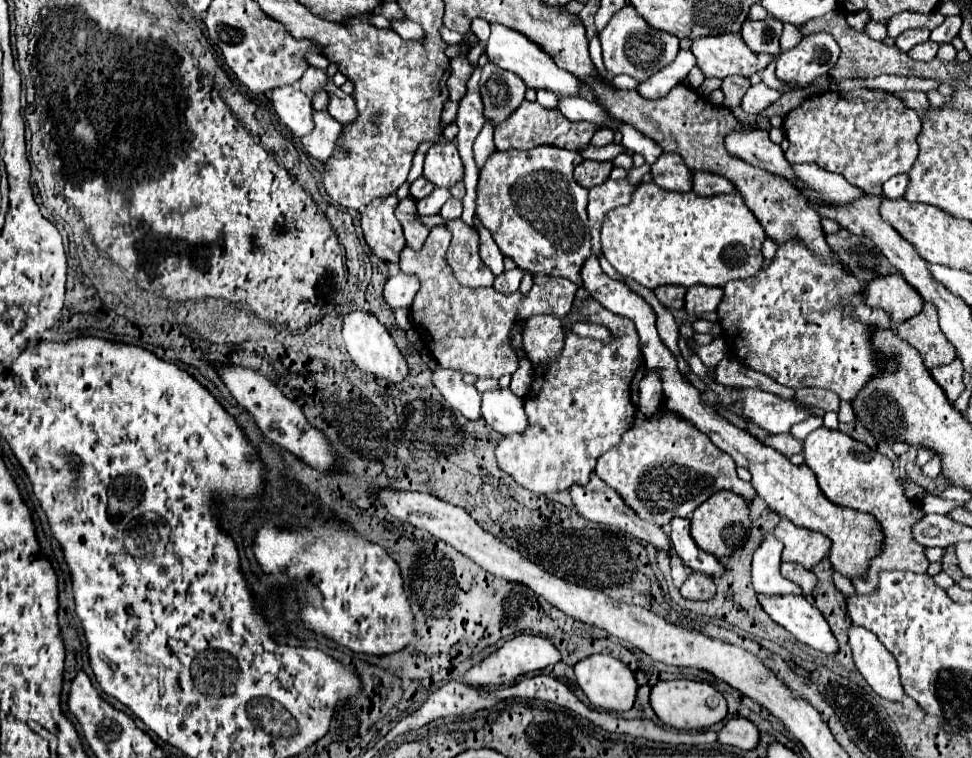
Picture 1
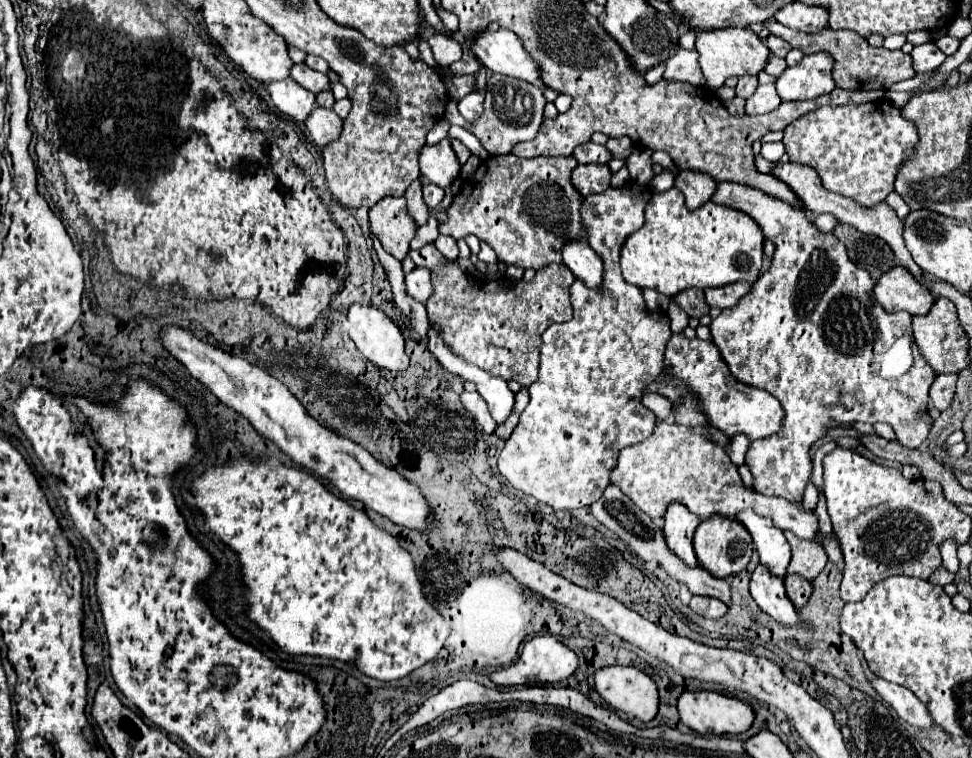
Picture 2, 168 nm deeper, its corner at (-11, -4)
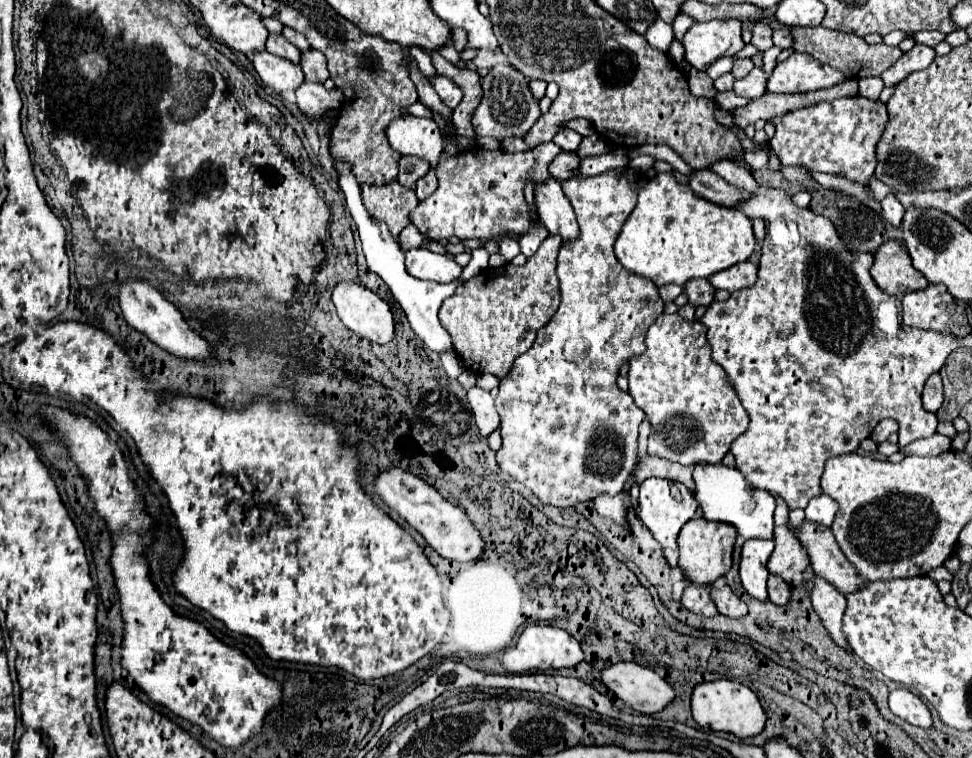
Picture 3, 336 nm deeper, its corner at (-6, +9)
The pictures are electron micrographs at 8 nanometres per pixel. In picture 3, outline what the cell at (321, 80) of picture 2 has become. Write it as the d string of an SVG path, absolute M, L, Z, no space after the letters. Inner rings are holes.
M269 34L267 42L265 42L265 50L275 54L275 56L281 56L281 58L287 58L291 62L299 62L299 50L289 42L285 40L281 34Z

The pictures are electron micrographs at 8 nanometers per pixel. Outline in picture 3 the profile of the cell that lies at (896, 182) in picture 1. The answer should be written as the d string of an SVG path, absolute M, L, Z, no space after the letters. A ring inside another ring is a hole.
M887 196L887 200L883 200L881 204L881 218L893 228L899 228L903 220L903 206L899 206L899 202L893 196Z

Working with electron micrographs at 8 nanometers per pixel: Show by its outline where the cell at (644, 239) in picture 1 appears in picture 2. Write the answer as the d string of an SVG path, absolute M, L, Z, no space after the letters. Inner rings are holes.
M676 187L664 193L654 193L650 197L646 205L644 225L626 237L626 241L622 243L622 251L620 251L622 275L628 283L636 287L652 287L668 297L674 297L676 293L684 289L704 290L724 287L736 281L752 283L760 277L762 257L764 257L764 231L752 217L748 217L744 211L738 211L726 205L716 205L712 201L690 211L684 205L684 197Z

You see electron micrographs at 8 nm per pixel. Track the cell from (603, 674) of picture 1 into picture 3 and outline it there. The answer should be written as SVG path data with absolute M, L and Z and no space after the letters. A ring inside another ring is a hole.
M617 662L601 672L603 684L635 712L653 716L675 700L675 690L651 668L635 662Z

